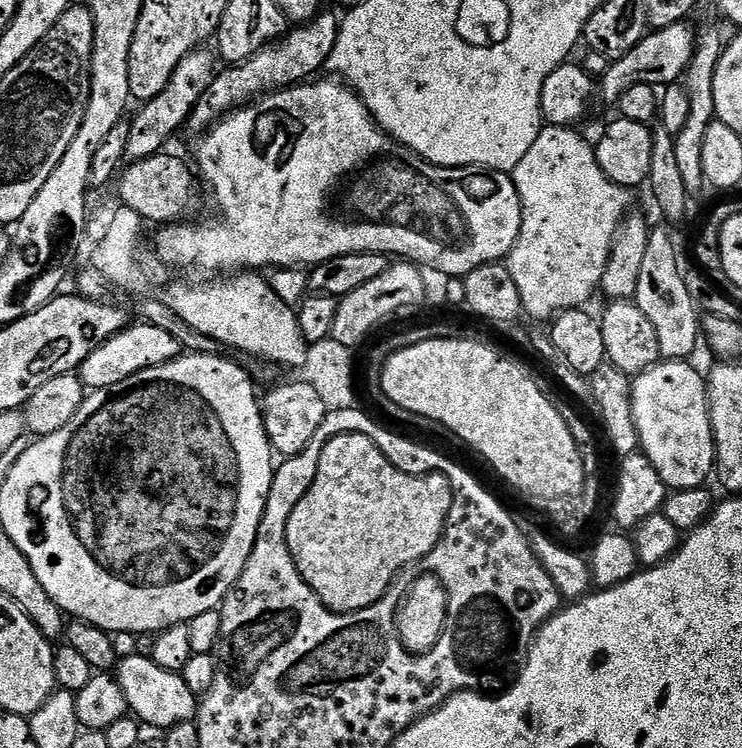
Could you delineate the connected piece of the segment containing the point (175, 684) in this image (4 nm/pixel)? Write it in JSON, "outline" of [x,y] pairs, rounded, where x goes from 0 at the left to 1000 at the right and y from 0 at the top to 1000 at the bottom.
{"outline":[[[177,874],[160,884],[154,894],[154,902],[162,910],[164,928],[170,928],[174,953],[187,963],[190,969],[214,976],[233,973],[252,963],[263,964],[267,945],[267,932],[251,917],[247,902],[229,896],[218,896],[206,885],[204,877]]]}

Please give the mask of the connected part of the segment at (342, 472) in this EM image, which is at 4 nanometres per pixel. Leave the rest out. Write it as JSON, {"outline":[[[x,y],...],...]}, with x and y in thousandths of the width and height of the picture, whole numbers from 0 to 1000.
{"outline":[[[465,579],[464,582],[447,583],[439,596],[435,598],[434,607],[430,608],[429,623],[425,628],[425,639],[420,642],[419,652],[402,671],[402,676],[389,687],[383,705],[383,717],[387,719],[387,729],[391,733],[392,743],[402,757],[403,766],[408,775],[425,791],[433,806],[451,821],[481,818],[492,814],[493,810],[503,809],[504,805],[518,797],[520,787],[528,781],[530,775],[539,767],[539,762],[550,754],[563,749],[570,750],[593,723],[594,709],[598,707],[600,693],[611,674],[611,655],[605,650],[605,642],[593,631],[580,631],[574,634],[553,635],[539,631],[528,623],[518,607],[512,604],[507,594],[485,579]]]}

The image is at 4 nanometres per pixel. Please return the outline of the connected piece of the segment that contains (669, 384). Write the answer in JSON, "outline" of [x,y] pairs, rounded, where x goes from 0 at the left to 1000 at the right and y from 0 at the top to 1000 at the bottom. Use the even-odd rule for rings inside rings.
{"outline":[[[895,481],[880,492],[863,497],[850,509],[852,559],[857,566],[861,603],[887,628],[892,644],[902,654],[941,652],[953,648],[965,623],[965,592],[960,584],[960,566],[954,552],[951,508],[922,481]]]}

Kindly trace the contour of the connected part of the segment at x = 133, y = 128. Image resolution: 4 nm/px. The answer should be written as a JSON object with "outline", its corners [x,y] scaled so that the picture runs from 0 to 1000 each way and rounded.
{"outline":[[[280,61],[263,64],[260,70],[251,72],[251,78],[245,78],[245,83],[240,83],[225,115],[212,128],[195,132],[194,146],[179,158],[178,166],[171,167],[173,183],[166,210],[168,215],[195,214],[217,207],[220,198],[216,197],[225,190],[247,160],[249,164],[255,159],[263,139],[286,112],[286,103],[294,96],[291,86],[294,87],[292,71]]]}

